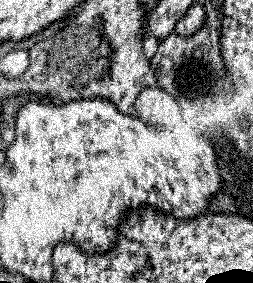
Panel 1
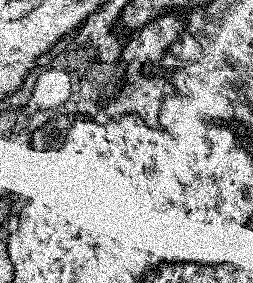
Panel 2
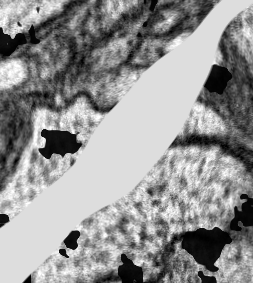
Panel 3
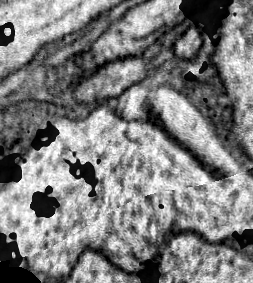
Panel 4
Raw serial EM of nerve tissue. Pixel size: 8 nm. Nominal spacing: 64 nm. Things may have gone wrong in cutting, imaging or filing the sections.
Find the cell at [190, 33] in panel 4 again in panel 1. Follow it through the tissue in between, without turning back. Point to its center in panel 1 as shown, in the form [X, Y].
[195, 19]

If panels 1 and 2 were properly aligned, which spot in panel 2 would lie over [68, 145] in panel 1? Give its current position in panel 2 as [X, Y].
[111, 158]

